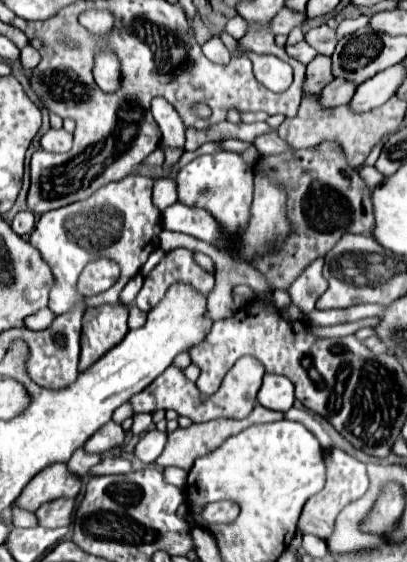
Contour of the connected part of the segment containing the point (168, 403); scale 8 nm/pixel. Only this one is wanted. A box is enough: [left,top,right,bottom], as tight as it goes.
[129,358,265,422]

